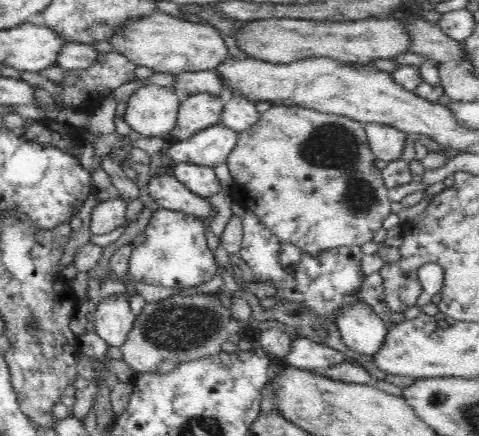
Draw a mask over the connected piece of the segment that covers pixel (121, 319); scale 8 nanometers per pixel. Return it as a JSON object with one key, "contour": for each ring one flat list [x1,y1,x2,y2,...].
{"contour":[[122,296,104,298,95,311,95,332,110,347,119,347,127,343,128,334,135,324,135,316,129,301]]}

